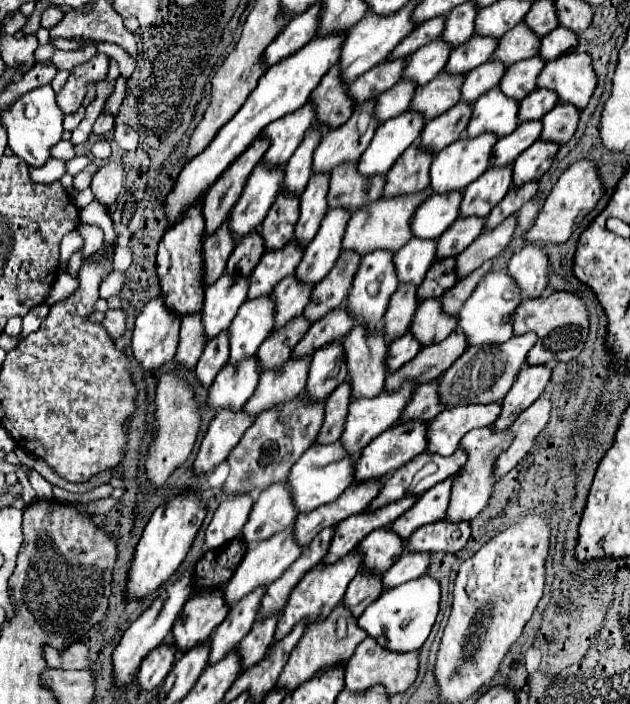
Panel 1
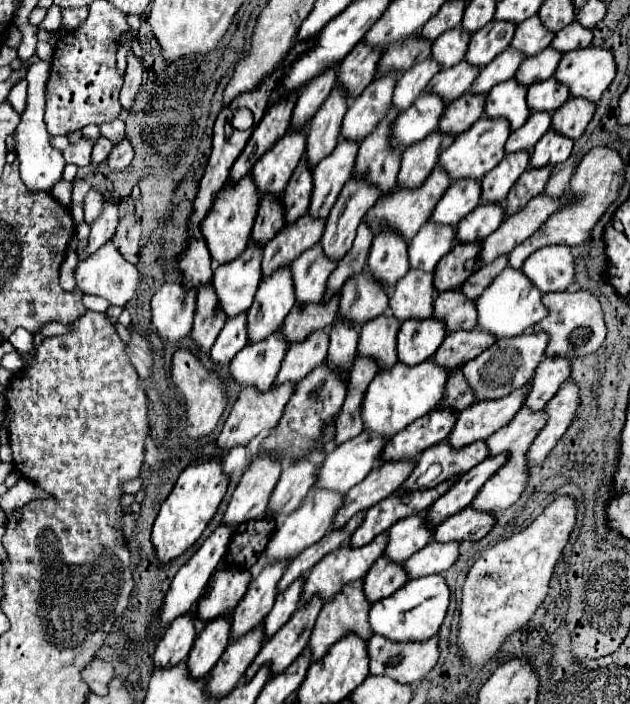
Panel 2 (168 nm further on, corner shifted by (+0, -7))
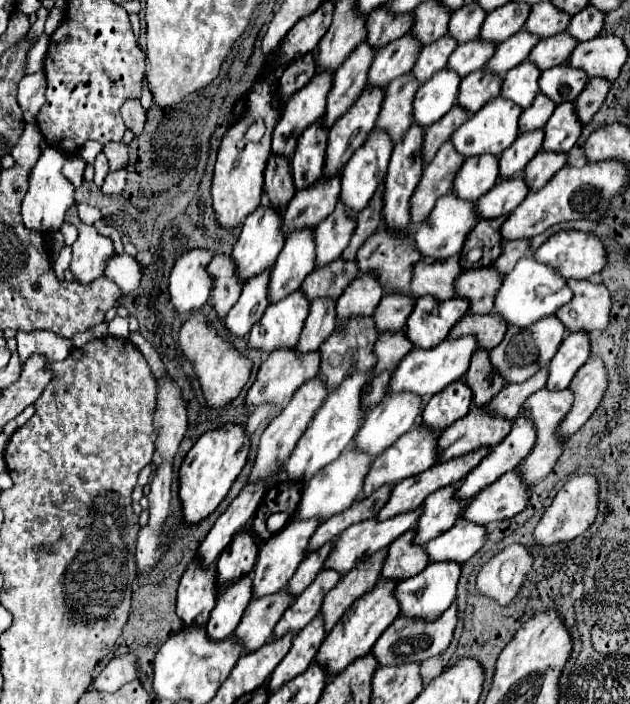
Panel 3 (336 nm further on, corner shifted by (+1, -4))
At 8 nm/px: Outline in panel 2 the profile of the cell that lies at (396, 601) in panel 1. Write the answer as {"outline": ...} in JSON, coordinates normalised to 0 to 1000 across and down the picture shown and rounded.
{"outline":[[[700,815],[681,821],[649,824],[627,844],[595,855],[586,866],[589,895],[602,903],[611,903],[621,912],[675,912],[697,898],[697,889],[710,872],[713,861],[713,835]]]}

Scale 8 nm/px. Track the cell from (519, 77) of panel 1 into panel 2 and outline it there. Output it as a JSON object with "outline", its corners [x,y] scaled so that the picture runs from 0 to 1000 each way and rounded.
{"outline":[[[868,68],[852,80],[840,80],[840,82],[833,82],[827,88],[827,94],[824,94],[821,105],[817,105],[817,114],[827,122],[840,125],[849,116],[875,111],[881,97],[884,97],[884,91],[887,91],[887,82],[890,82],[890,77],[881,74],[878,68]]]}

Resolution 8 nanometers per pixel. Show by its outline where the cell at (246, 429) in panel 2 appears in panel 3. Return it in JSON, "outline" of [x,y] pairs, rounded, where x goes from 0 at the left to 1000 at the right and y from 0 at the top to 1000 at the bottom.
{"outline":[[[444,493],[444,496],[432,499],[425,504],[425,510],[416,516],[406,541],[397,550],[397,555],[394,555],[394,564],[390,564],[394,575],[410,578],[416,572],[432,572],[435,578],[448,581],[454,564],[463,567],[467,555],[479,544],[486,544],[489,538],[495,538],[498,533],[505,533],[505,521],[508,521],[508,499],[492,499],[492,504],[473,504],[467,499],[467,493]]]}

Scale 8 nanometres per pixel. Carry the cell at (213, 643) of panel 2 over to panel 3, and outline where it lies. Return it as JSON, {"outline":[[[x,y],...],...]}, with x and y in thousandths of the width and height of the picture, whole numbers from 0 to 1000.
{"outline":[[[397,817],[384,820],[384,825],[365,828],[365,834],[356,834],[349,839],[346,857],[330,879],[330,902],[337,908],[349,911],[349,908],[359,908],[365,899],[371,899],[397,851],[400,851]]]}

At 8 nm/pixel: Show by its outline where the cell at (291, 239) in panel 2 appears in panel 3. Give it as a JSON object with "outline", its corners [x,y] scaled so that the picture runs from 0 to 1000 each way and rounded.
{"outline":[[[540,249],[537,254],[524,254],[524,260],[498,260],[498,266],[470,271],[467,283],[457,288],[451,303],[451,331],[463,331],[483,322],[502,322],[517,305],[524,305],[533,294],[540,271]]]}

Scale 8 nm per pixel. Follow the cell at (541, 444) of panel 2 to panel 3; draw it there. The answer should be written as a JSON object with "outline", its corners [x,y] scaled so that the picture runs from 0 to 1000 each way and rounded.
{"outline":[[[940,507],[921,527],[914,530],[911,541],[905,544],[905,553],[911,555],[911,575],[892,604],[886,607],[889,621],[905,621],[914,615],[949,581],[959,558],[965,550],[965,527],[956,516],[956,510]]]}

